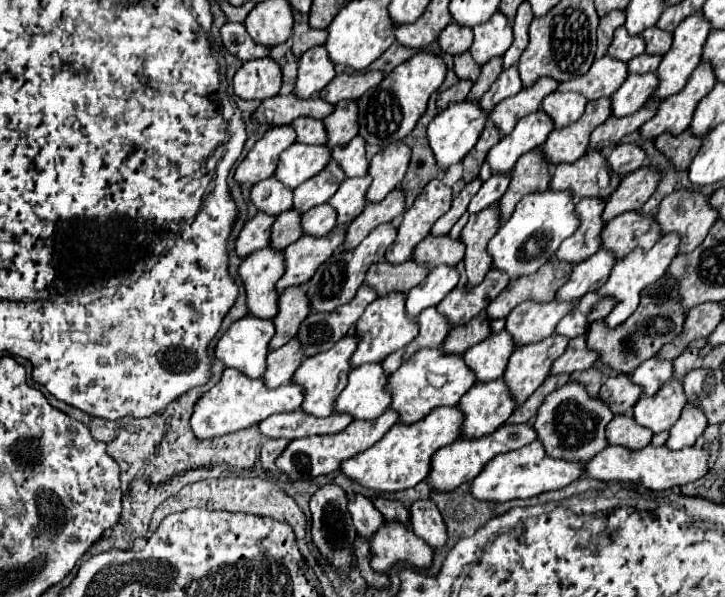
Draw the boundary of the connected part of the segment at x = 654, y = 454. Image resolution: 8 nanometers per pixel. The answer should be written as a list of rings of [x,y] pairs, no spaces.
[[[647,445],[639,451],[627,451],[625,447],[605,447],[599,455],[595,455],[589,463],[583,465],[583,479],[597,479],[597,481],[631,481],[643,483],[643,487],[651,491],[665,491],[675,485],[693,483],[709,471],[707,465],[709,453],[699,447],[687,447],[679,451],[669,451],[667,447],[653,447]]]

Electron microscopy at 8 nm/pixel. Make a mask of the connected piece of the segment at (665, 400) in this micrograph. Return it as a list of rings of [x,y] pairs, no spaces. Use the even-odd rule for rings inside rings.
[[[671,379],[659,389],[659,395],[653,395],[651,399],[641,397],[637,401],[633,407],[633,419],[657,435],[675,425],[685,403],[687,399],[683,395],[683,383]]]

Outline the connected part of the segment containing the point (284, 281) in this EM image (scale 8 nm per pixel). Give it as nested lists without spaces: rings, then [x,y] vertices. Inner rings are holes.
[[[335,229],[323,239],[303,235],[287,249],[283,249],[285,273],[277,281],[275,289],[281,293],[287,287],[307,283],[307,279],[317,271],[317,267],[325,263],[333,255],[333,251],[343,243],[343,233],[345,229]]]

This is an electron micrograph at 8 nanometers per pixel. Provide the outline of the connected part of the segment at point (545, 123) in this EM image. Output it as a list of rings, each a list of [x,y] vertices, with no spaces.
[[[543,111],[519,119],[515,129],[507,137],[503,137],[495,147],[491,147],[491,151],[487,153],[485,161],[489,163],[491,173],[493,175],[509,173],[515,161],[521,155],[539,149],[547,141],[551,131],[553,123],[551,119],[547,119],[547,115],[543,115]]]

